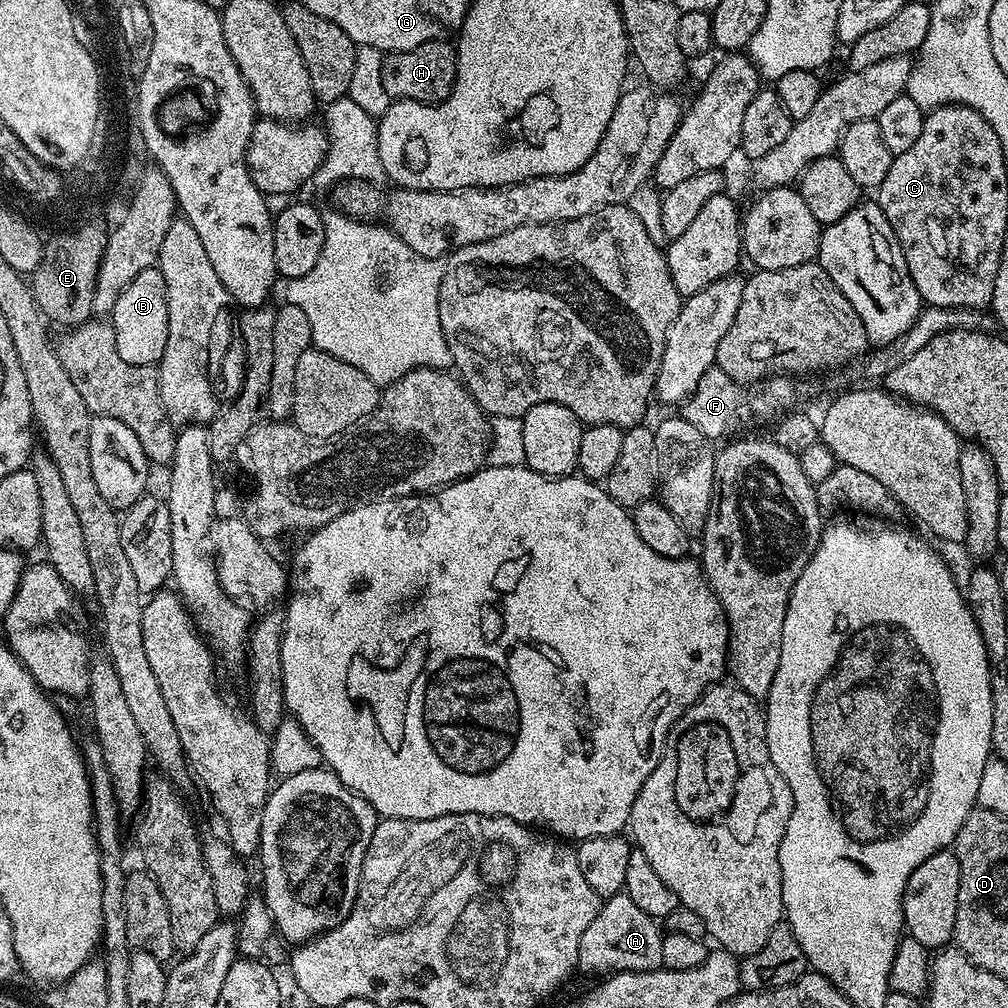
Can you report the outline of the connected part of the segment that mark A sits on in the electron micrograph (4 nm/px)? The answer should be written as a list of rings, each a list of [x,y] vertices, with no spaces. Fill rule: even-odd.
[[[609,896],[594,914],[594,922],[586,926],[582,942],[578,942],[578,968],[584,972],[629,972],[654,970],[662,965],[662,942],[665,933],[661,925],[646,910],[641,910],[629,896]]]

